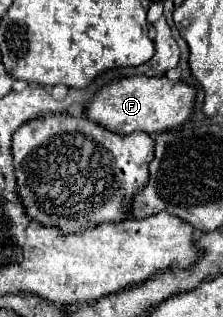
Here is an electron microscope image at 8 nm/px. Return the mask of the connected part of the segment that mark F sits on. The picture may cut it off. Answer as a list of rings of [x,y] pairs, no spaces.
[[[132,75],[116,79],[110,85],[102,87],[90,101],[86,117],[114,133],[144,131],[148,135],[156,135],[186,123],[194,111],[194,99],[196,99],[196,89],[182,81],[170,81],[168,77]]]

